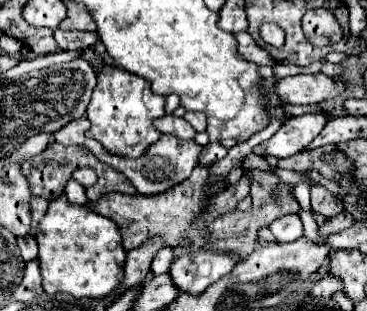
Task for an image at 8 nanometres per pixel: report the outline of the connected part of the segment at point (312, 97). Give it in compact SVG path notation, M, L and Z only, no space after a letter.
M321 72L281 78L273 84L273 92L285 104L317 104L325 98L335 98L343 92L343 82L337 82Z

